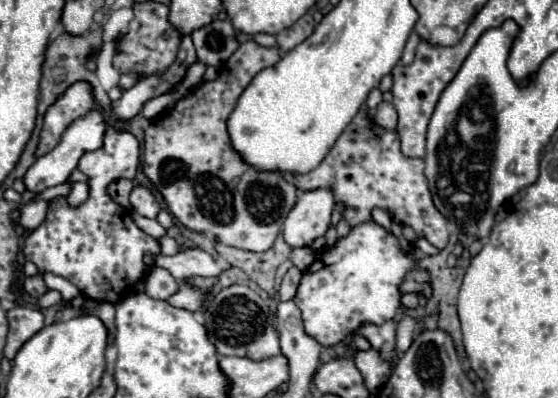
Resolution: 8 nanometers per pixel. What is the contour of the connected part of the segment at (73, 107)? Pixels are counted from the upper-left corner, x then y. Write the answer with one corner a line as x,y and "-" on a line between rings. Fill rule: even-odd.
77,81
67,87
63,95
55,99
53,105
47,107
47,113
43,117
43,129
39,137
39,147
35,151
37,157
45,155
45,151
51,151
59,141
63,131
79,117
83,117
87,111
99,111
99,103
93,97
91,85
87,81

